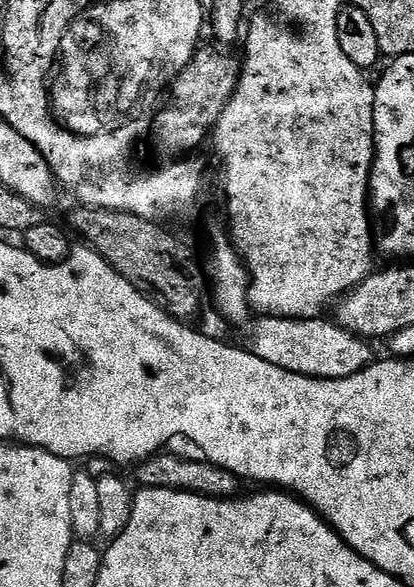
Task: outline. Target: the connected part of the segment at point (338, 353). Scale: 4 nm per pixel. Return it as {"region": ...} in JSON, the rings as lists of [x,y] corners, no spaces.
{"region":[[[265,317],[258,323],[254,331],[254,354],[291,371],[297,375],[311,375],[313,379],[339,379],[352,377],[352,373],[360,373],[365,367],[375,362],[376,354],[363,336],[355,334],[347,327],[331,321],[329,318],[316,319],[279,319]]]}

